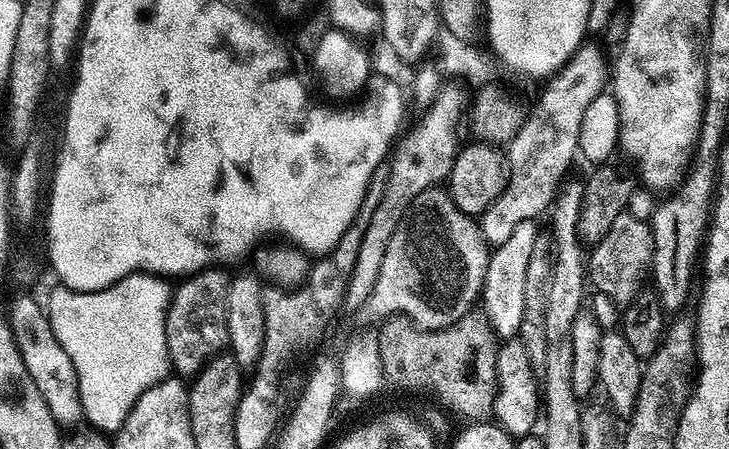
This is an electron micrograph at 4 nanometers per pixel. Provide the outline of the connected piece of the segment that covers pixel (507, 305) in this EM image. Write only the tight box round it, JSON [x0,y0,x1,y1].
[482,220,538,338]

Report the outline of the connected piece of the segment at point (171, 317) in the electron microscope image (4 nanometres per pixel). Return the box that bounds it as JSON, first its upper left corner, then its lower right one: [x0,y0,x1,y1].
[166,266,230,378]

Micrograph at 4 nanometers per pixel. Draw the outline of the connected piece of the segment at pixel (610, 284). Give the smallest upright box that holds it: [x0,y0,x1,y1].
[586,210,656,306]

